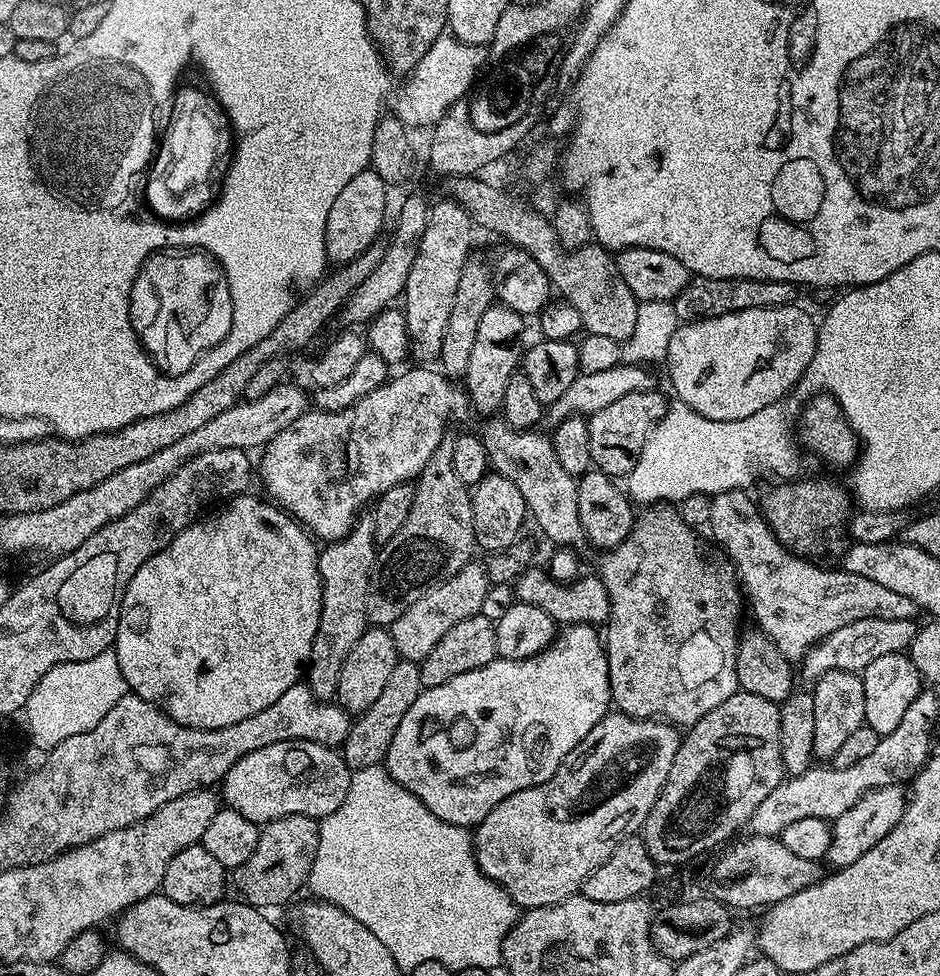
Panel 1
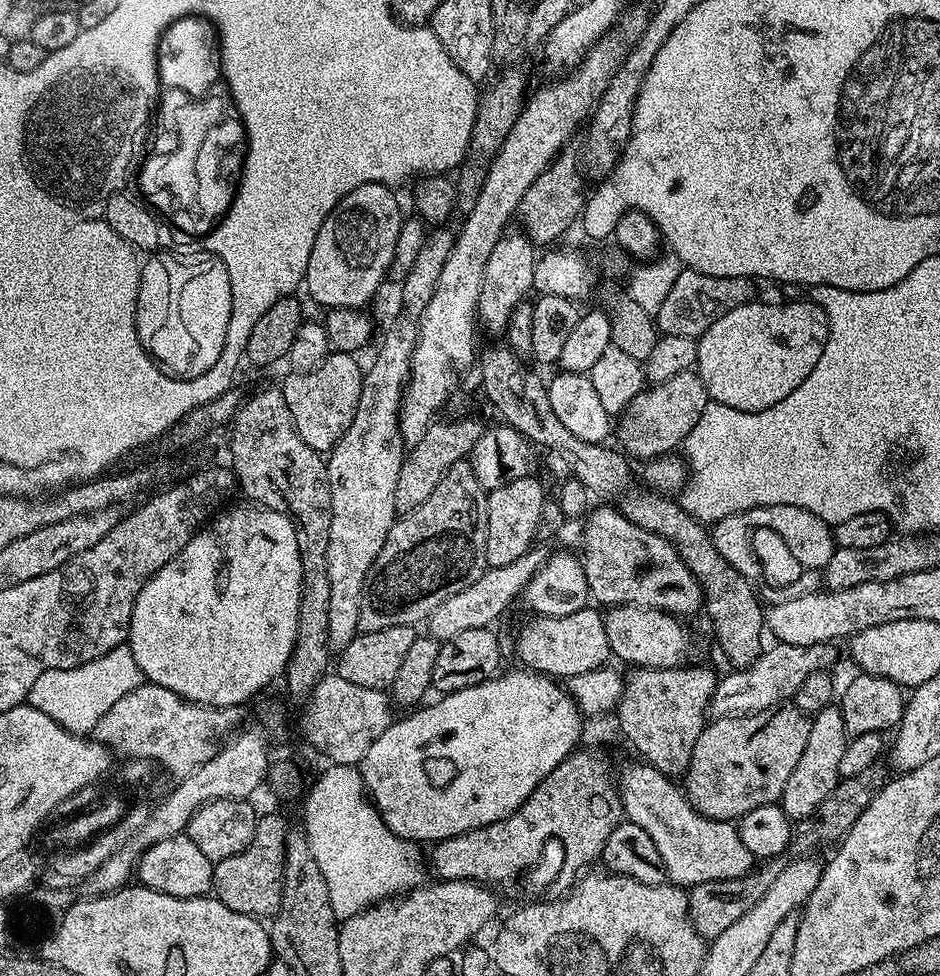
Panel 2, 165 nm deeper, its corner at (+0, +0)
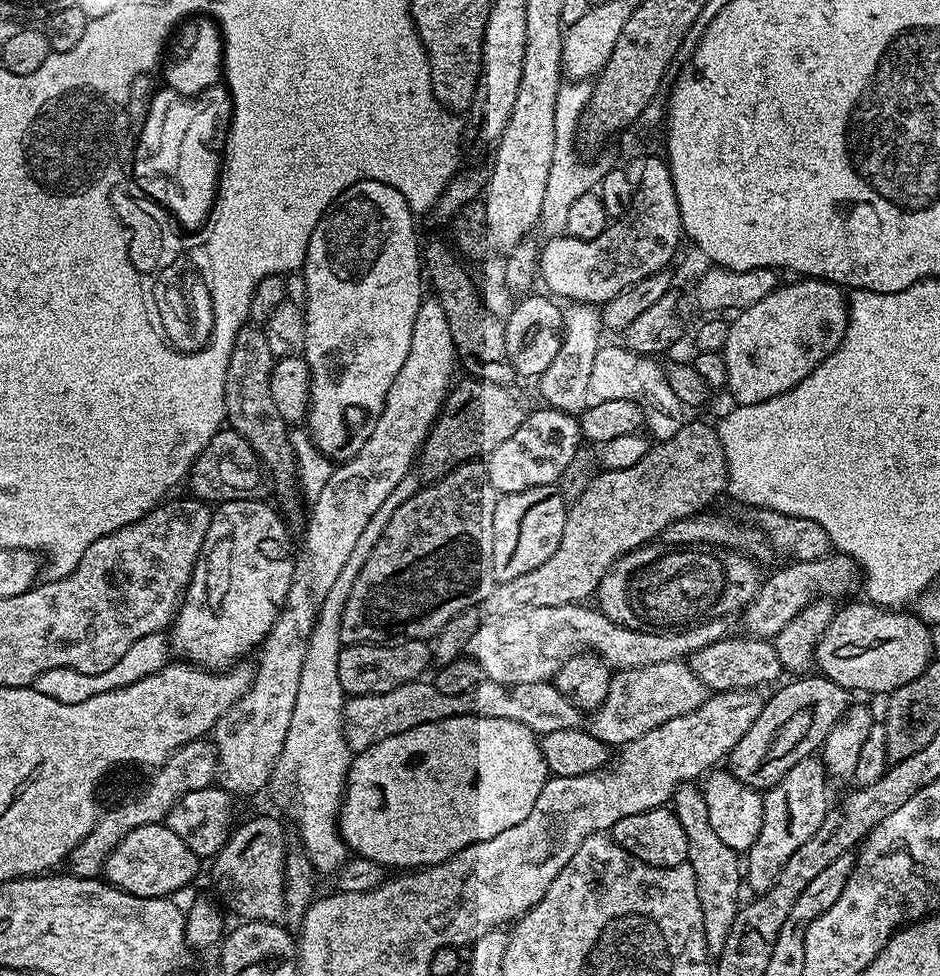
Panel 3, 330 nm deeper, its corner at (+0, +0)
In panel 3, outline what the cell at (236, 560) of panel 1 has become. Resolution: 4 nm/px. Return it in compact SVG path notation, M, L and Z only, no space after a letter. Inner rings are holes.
M258 499L226 501L213 511L210 530L170 625L171 651L189 664L223 670L243 661L252 647L263 645L286 602L296 569L288 528L275 507Z

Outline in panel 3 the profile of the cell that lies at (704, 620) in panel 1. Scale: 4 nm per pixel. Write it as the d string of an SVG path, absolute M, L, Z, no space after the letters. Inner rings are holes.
M695 783L679 784L672 794L670 807L678 822L682 822L682 830L686 830L686 862L694 870L694 886L698 886L698 906L702 906L702 930L706 934L708 955L719 958L726 946L726 938L730 938L734 918L742 907L742 860L733 848L718 838L706 810L706 798Z

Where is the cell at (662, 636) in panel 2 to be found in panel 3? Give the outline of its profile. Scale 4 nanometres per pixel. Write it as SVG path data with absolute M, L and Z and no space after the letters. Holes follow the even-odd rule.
M747 634L736 635L729 635L726 640L702 646L700 650L693 652L690 657L692 673L713 693L737 692L743 688L760 690L765 687L763 684L775 685L781 679L779 676L782 676L775 643L768 638L757 638Z

